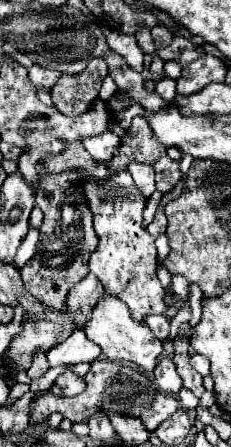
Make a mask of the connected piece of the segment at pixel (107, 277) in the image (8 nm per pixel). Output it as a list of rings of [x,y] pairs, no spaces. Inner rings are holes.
[[[98,99],[94,101],[94,107],[90,111],[84,111],[78,117],[72,117],[68,121],[68,135],[76,131],[76,137],[68,137],[62,133],[62,137],[68,139],[68,149],[62,155],[56,157],[46,157],[38,163],[38,167],[48,171],[50,174],[58,175],[69,168],[69,163],[80,165],[80,171],[86,171],[86,175],[96,177],[94,183],[86,183],[84,195],[88,197],[90,209],[94,211],[94,229],[100,237],[100,245],[90,257],[90,271],[100,279],[104,285],[106,295],[122,299],[128,307],[134,319],[144,321],[146,315],[152,313],[164,313],[168,307],[164,303],[166,291],[162,289],[158,277],[156,277],[156,245],[154,237],[140,227],[142,221],[142,211],[146,207],[146,199],[142,199],[140,191],[136,189],[132,175],[128,171],[112,173],[104,163],[96,163],[86,149],[80,143],[82,135],[94,135],[106,129],[106,123],[110,121],[110,109],[108,105]]]

